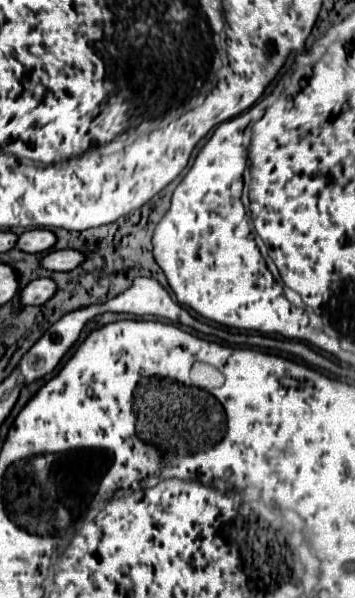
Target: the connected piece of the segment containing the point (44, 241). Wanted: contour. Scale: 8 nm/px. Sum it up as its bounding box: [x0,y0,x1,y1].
[17,230,57,252]

